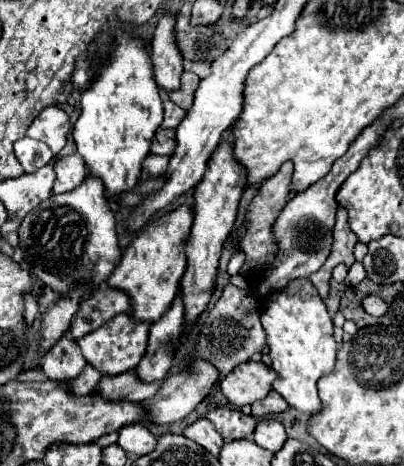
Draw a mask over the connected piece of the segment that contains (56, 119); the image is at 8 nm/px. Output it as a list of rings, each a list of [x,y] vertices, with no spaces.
[[[46,107],[28,127],[26,135],[46,143],[54,157],[58,157],[60,149],[66,145],[66,135],[70,131],[68,115],[58,107]]]

